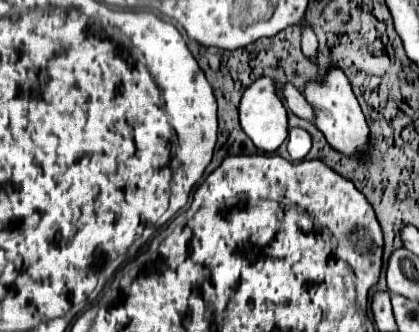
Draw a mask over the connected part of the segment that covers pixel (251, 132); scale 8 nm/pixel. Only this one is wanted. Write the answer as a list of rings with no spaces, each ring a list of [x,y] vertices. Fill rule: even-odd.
[[[260,77],[252,85],[244,89],[242,101],[240,101],[240,127],[242,131],[252,139],[252,143],[262,151],[262,153],[274,153],[286,139],[288,135],[288,121],[286,121],[286,109],[284,103],[274,89],[274,83],[270,77]]]

